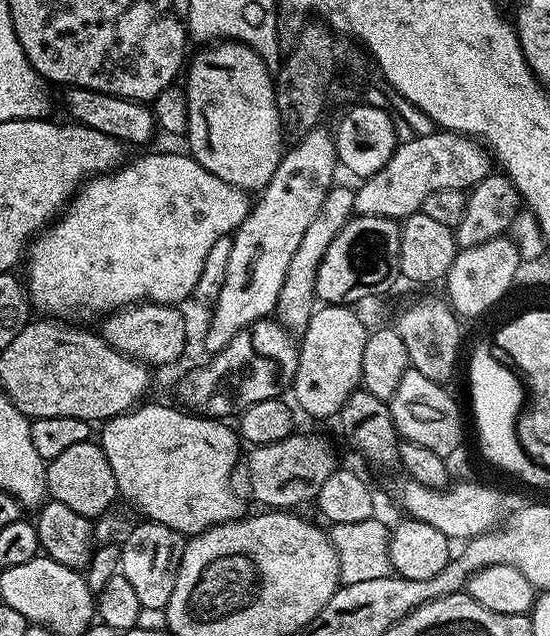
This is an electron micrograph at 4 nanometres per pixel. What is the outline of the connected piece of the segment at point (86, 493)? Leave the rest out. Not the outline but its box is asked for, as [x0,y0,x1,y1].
[47,439,118,519]

